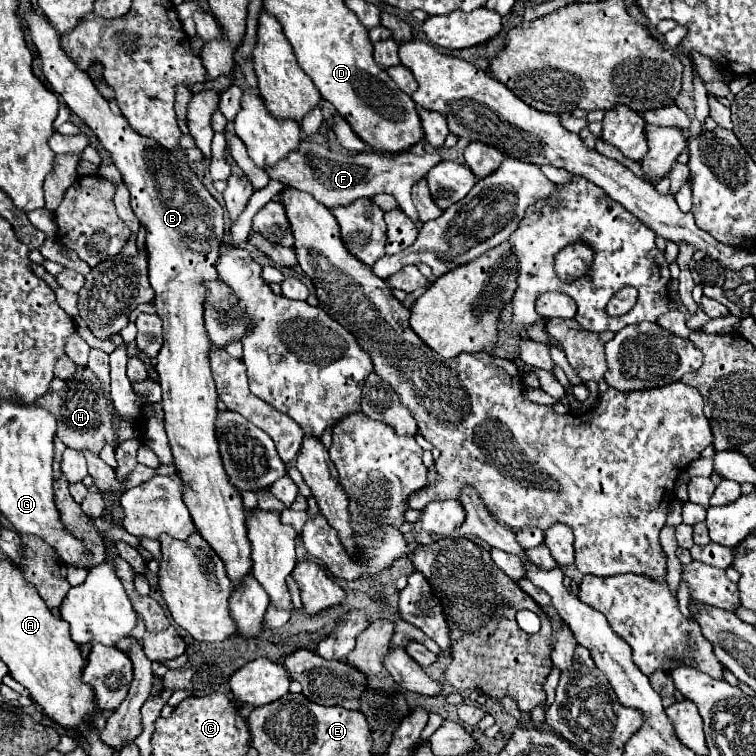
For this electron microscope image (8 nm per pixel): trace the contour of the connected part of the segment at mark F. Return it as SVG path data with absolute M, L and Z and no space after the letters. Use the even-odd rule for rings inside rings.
M302 139L302 147L298 149L298 153L288 155L276 167L270 167L268 175L290 185L290 187L310 193L316 201L320 201L328 209L346 207L360 197L372 197L378 193L392 193L396 197L400 209L418 225L420 221L416 217L416 209L410 199L410 187L418 179L426 177L426 173L434 165L438 165L440 161L442 159L436 151L428 151L424 155L416 155L416 153L408 153L408 151L398 153L398 155L390 155L390 153L342 155L342 153L330 151L328 147L324 147L312 139Z

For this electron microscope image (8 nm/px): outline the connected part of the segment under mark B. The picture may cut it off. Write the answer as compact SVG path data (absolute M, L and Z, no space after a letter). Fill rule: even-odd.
M28 9L24 13L30 37L42 57L42 69L52 89L64 99L100 139L112 163L122 173L130 191L130 205L146 229L148 275L154 289L154 305L164 323L164 345L156 357L156 371L162 387L162 409L166 413L166 435L174 453L174 465L188 489L184 501L198 533L222 557L230 581L238 583L250 571L250 541L246 535L246 511L236 487L228 481L216 443L216 387L210 371L208 351L212 347L204 329L202 303L206 301L206 281L216 281L218 247L224 241L224 209L204 187L196 171L156 139L132 131L122 115L114 115L108 101L98 93L90 75L72 63L60 45L60 35L52 23Z

